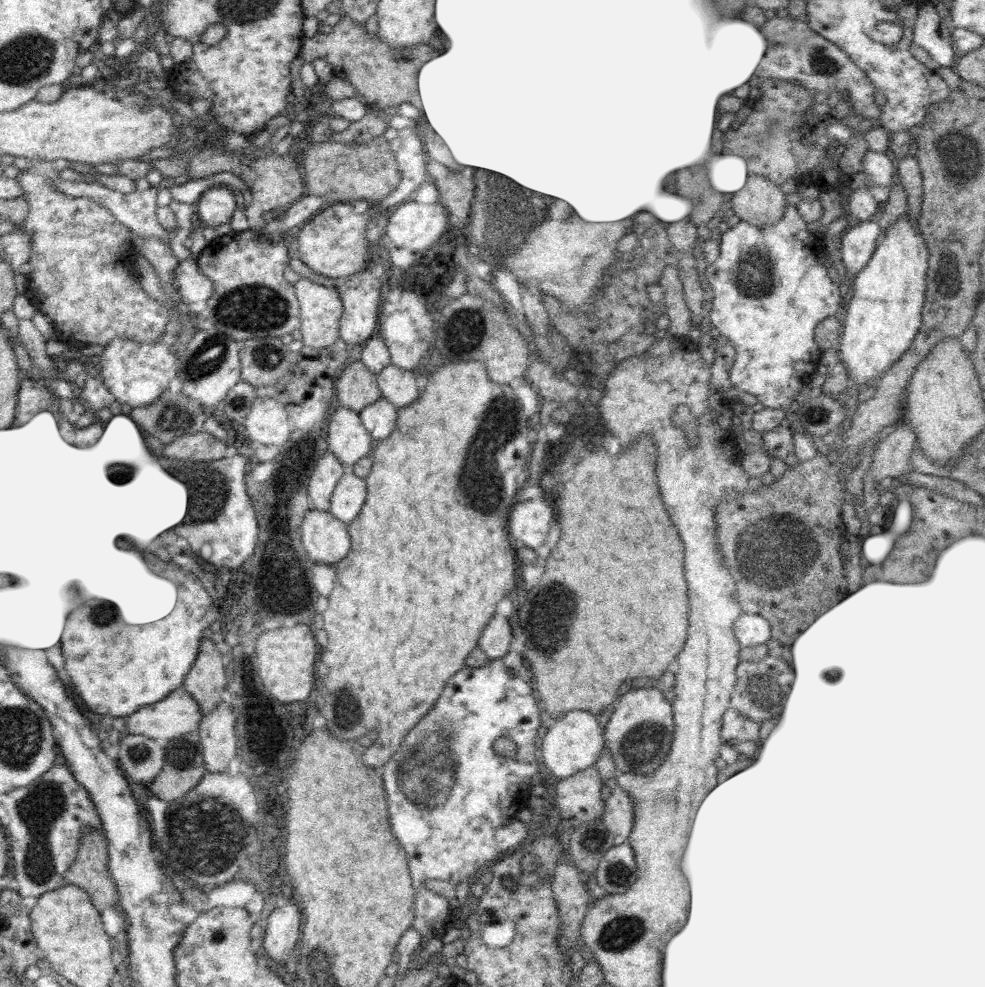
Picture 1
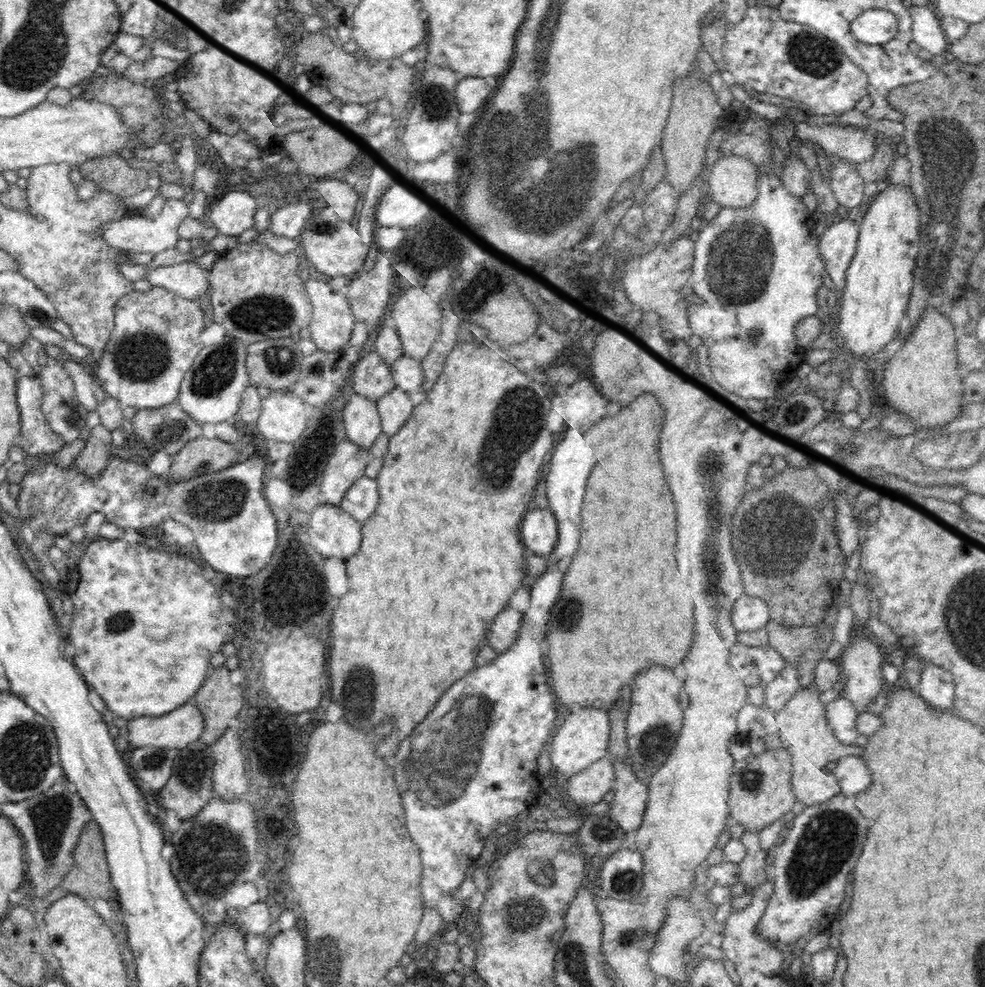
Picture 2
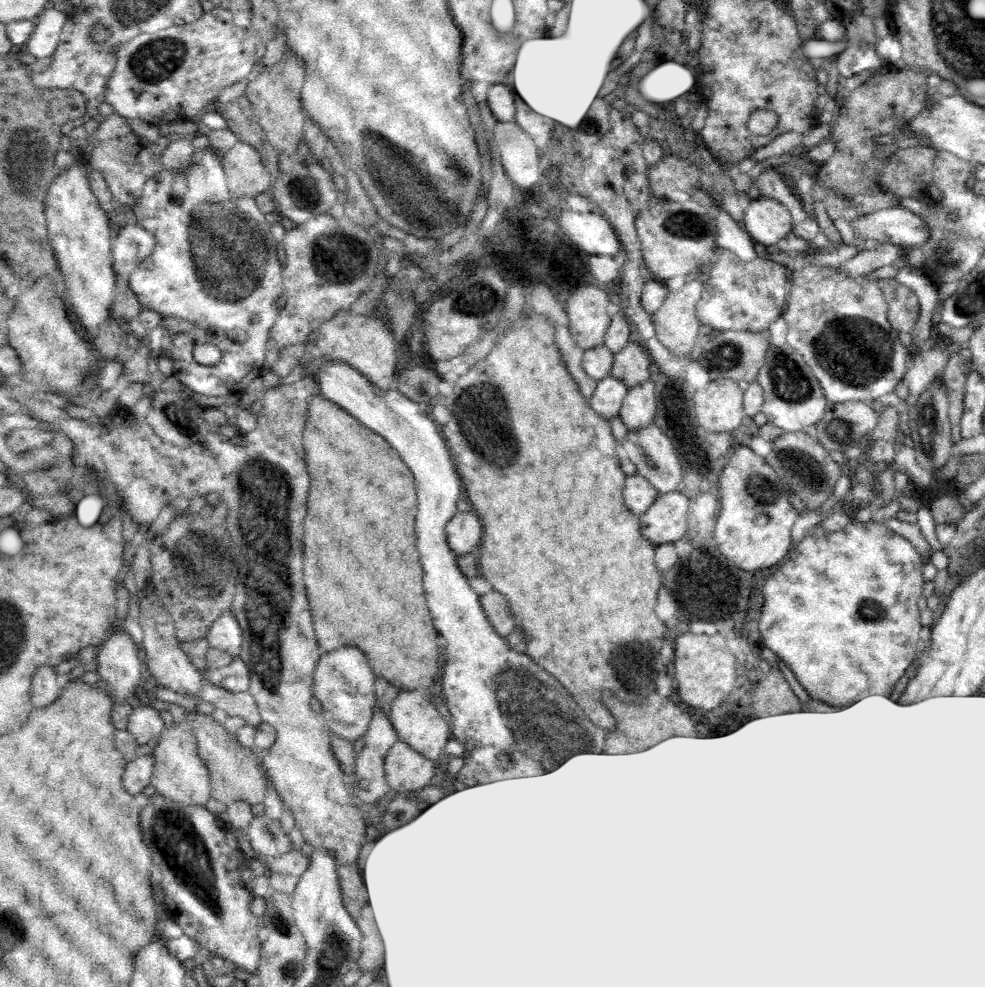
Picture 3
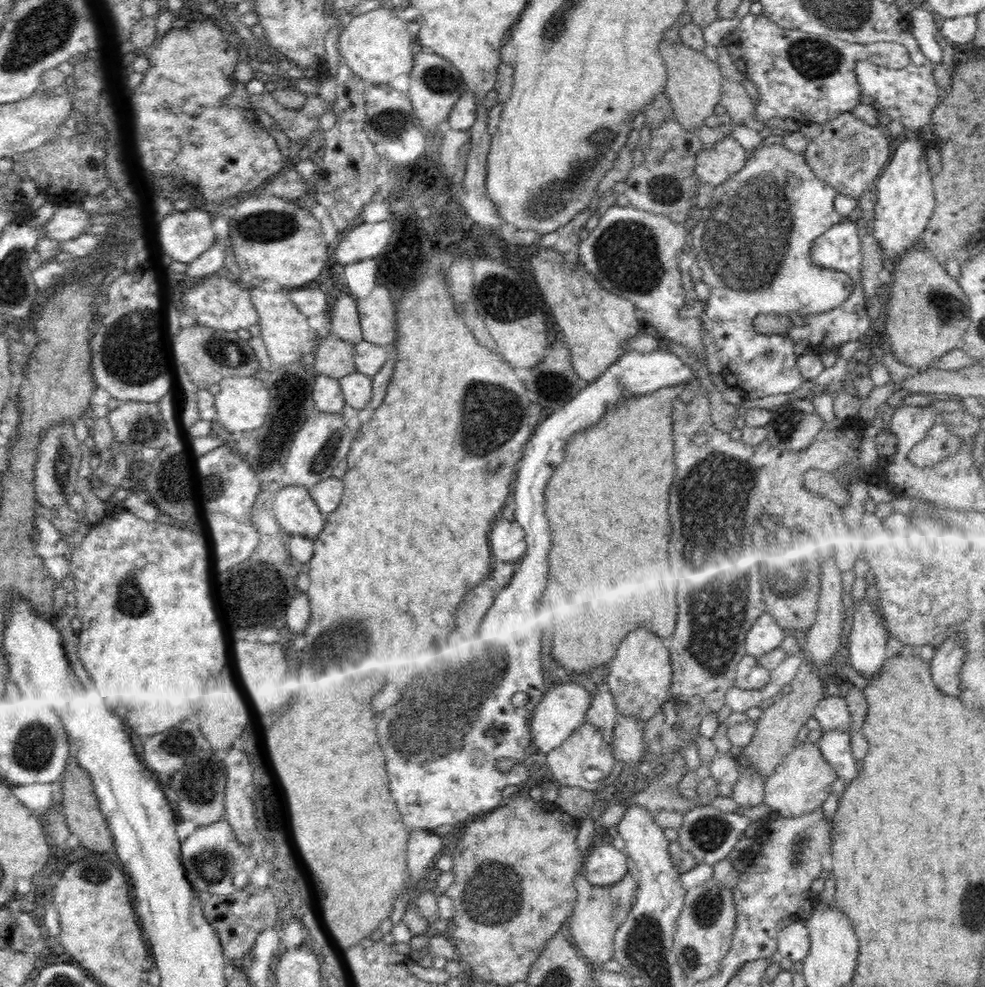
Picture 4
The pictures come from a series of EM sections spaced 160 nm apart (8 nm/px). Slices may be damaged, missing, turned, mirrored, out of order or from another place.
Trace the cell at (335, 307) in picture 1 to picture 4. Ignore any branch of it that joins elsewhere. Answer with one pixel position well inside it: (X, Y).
(285, 329)

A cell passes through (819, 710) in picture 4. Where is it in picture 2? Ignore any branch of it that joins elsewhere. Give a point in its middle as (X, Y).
(842, 716)

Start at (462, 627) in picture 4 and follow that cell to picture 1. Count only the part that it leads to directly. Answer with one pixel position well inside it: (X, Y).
(496, 638)

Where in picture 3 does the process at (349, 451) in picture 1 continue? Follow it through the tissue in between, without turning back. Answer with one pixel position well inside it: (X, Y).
(637, 410)

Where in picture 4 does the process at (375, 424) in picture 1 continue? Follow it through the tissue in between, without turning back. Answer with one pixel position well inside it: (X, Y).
(358, 388)

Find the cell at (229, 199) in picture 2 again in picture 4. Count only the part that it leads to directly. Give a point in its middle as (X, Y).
(185, 235)

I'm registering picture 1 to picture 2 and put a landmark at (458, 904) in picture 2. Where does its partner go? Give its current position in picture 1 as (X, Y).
(447, 895)

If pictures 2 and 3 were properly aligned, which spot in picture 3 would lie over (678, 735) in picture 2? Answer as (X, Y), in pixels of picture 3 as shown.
(319, 729)

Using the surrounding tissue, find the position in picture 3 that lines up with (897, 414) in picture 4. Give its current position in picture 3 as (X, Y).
(78, 412)

